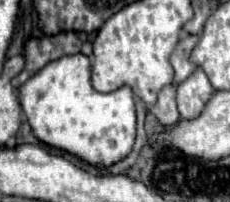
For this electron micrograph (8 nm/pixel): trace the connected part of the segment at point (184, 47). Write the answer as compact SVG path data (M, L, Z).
M183 34L183 38L179 40L177 48L171 54L171 66L175 70L175 78L173 78L175 86L179 86L183 80L187 80L195 72L195 64L189 62L189 54L191 54L193 46L197 44L197 40L199 40L199 36Z

